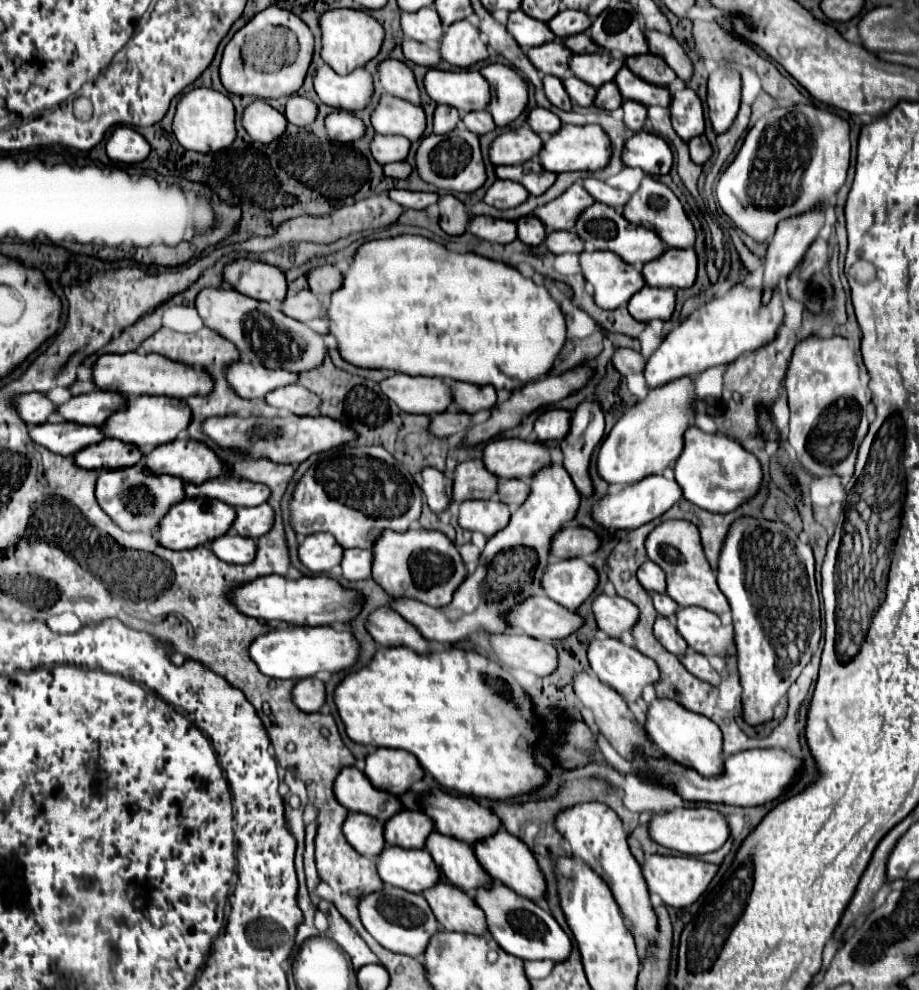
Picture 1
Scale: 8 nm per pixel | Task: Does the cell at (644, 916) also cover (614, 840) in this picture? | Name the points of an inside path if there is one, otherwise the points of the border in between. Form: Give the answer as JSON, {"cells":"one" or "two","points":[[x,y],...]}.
{"cells":"one","points":[[639,903]]}

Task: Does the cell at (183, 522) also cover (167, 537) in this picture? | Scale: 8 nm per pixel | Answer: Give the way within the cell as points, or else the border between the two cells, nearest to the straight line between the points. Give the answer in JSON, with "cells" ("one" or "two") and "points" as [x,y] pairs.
{"cells":"one","points":[[180,529]]}

